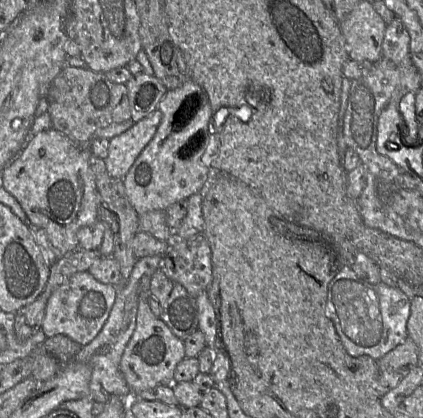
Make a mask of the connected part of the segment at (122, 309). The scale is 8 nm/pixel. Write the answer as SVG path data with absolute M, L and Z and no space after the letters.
M150 256L136 260L127 282L117 287L118 293L116 300L102 329L90 343L83 345L71 360L86 363L91 367L92 393L98 393L99 390L102 390L109 395L117 395L124 399L132 397L132 391L121 372L120 361L124 349L136 327L136 315L140 294L143 292L148 293L151 276L156 270L160 269L161 260L162 256Z

